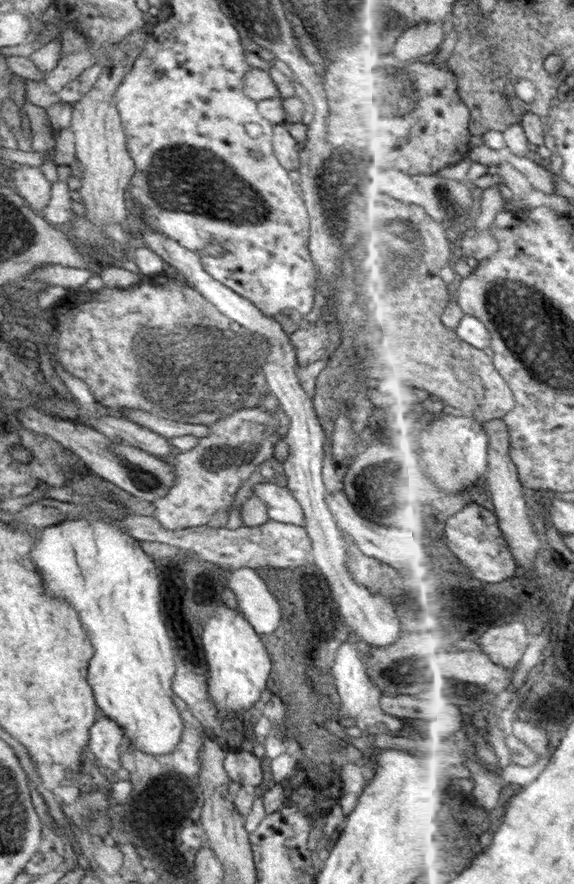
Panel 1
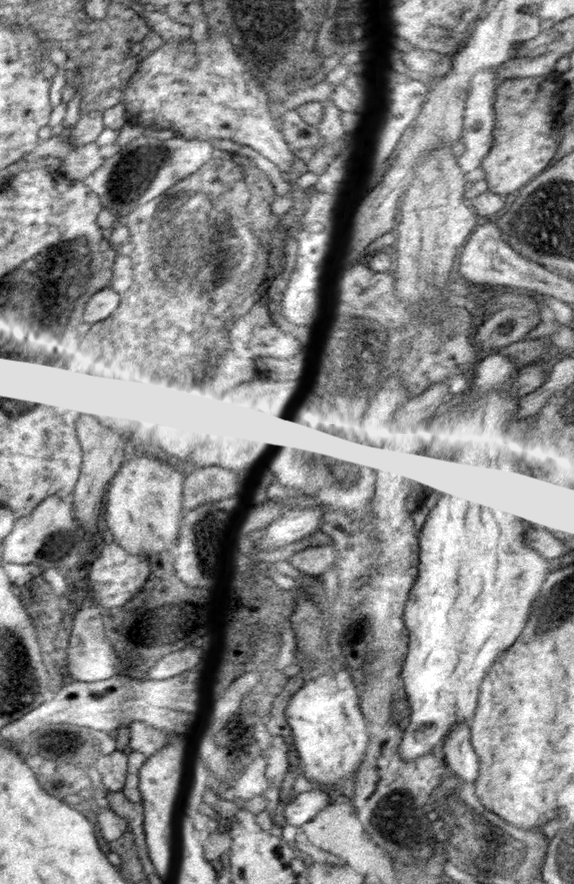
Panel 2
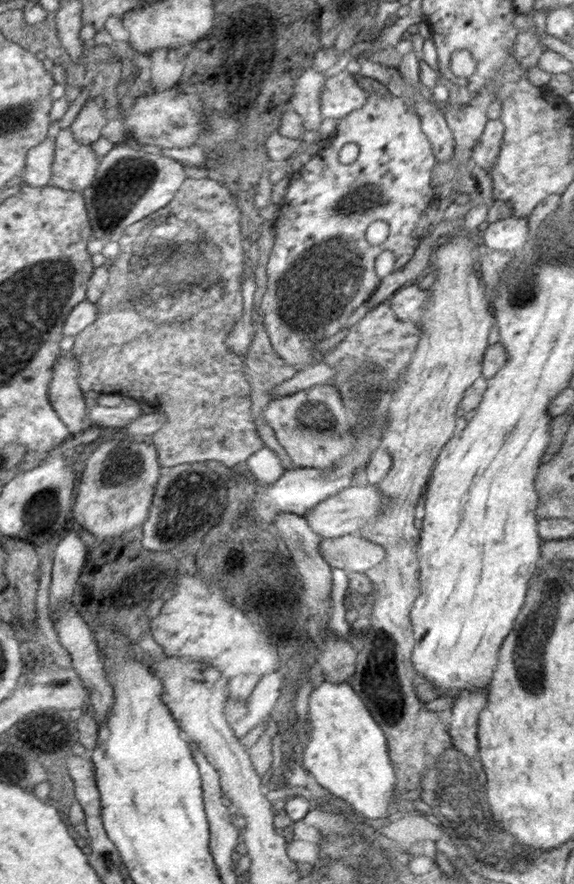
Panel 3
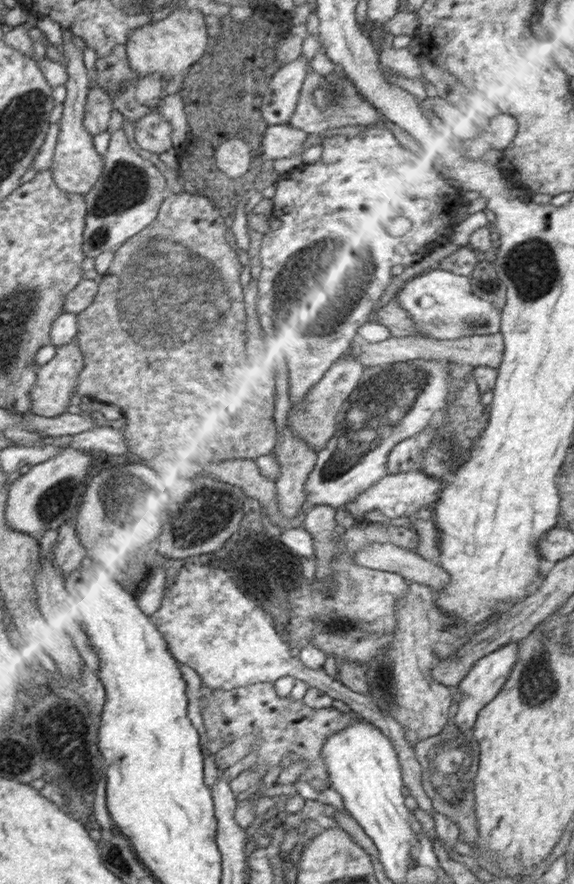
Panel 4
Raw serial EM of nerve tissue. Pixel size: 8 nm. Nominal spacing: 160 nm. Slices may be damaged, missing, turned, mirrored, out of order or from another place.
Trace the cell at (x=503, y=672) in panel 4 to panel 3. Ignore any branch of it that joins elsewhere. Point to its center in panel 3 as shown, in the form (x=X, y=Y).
(x=464, y=735)

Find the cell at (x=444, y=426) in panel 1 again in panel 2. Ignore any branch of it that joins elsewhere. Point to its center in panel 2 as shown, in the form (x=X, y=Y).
(x=145, y=503)

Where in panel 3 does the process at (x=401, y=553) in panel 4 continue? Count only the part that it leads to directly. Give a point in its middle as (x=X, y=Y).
(x=353, y=553)

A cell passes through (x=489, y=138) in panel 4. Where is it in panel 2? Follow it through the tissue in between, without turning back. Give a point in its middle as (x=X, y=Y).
(x=479, y=114)

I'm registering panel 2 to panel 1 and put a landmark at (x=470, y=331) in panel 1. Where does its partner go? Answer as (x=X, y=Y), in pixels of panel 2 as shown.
(x=109, y=304)

